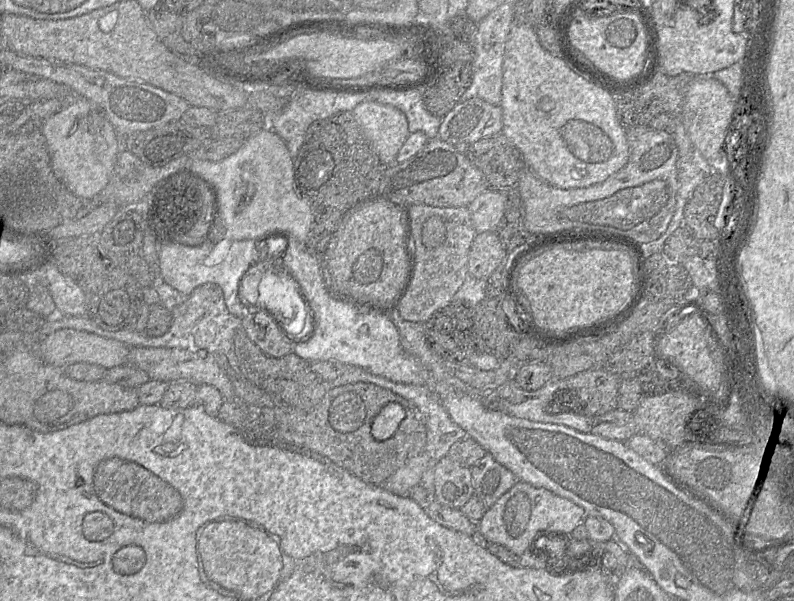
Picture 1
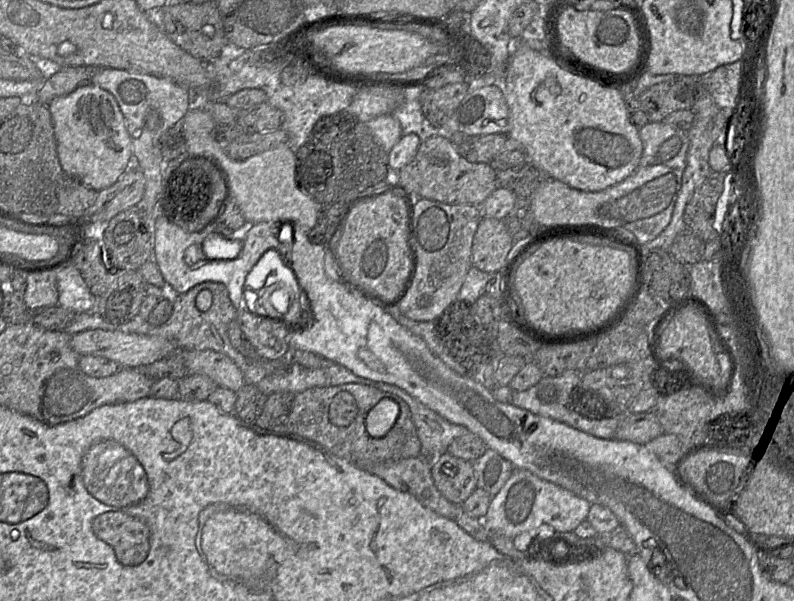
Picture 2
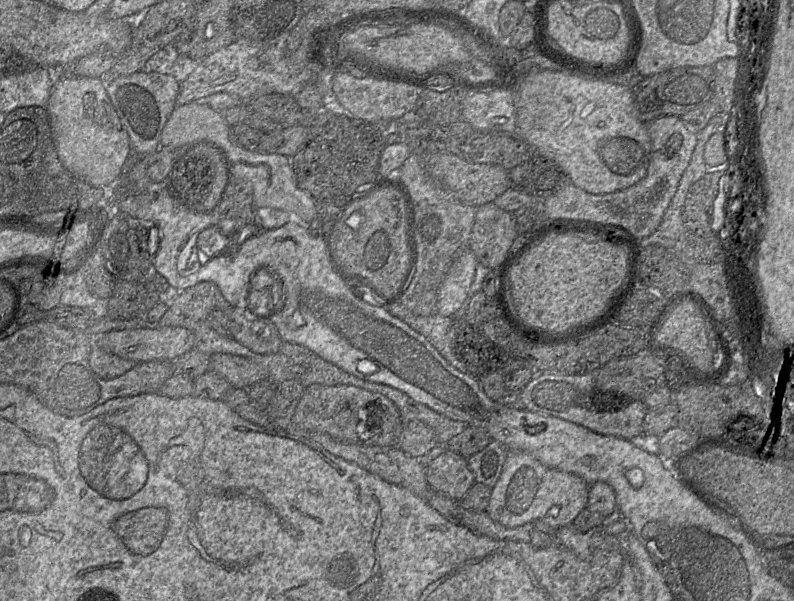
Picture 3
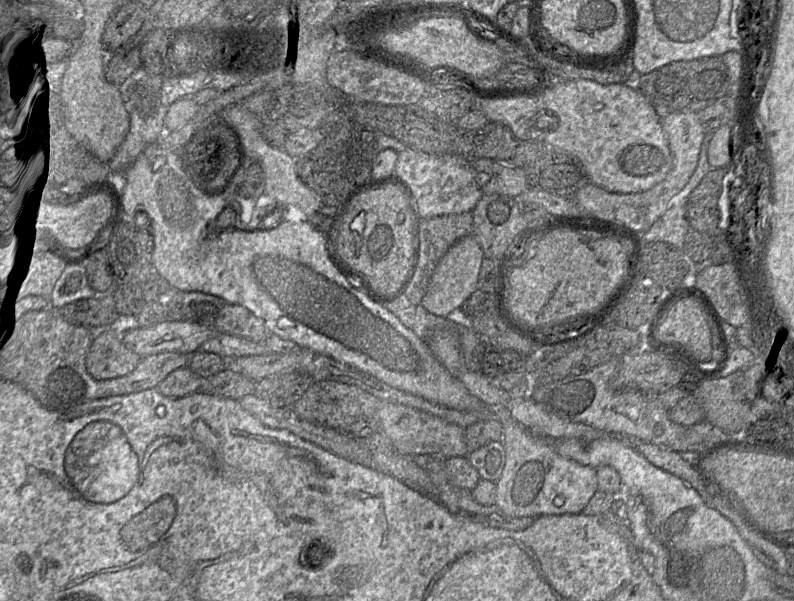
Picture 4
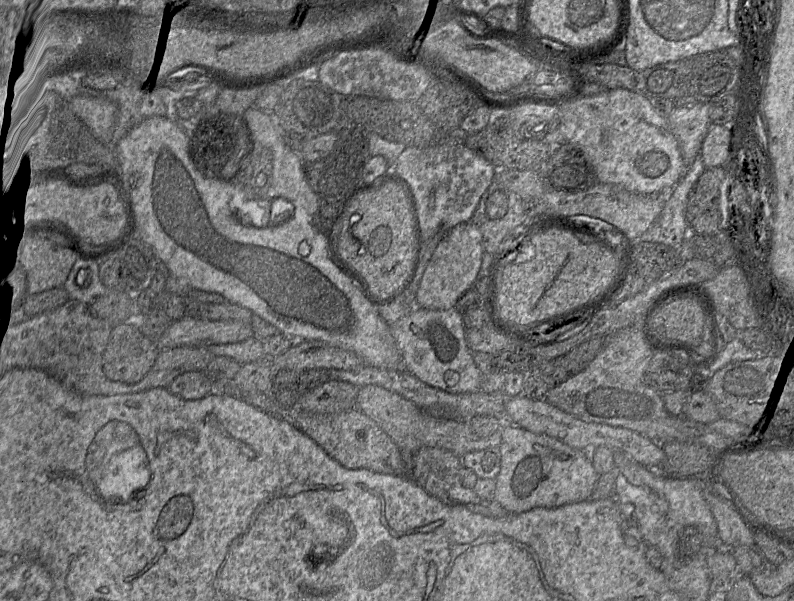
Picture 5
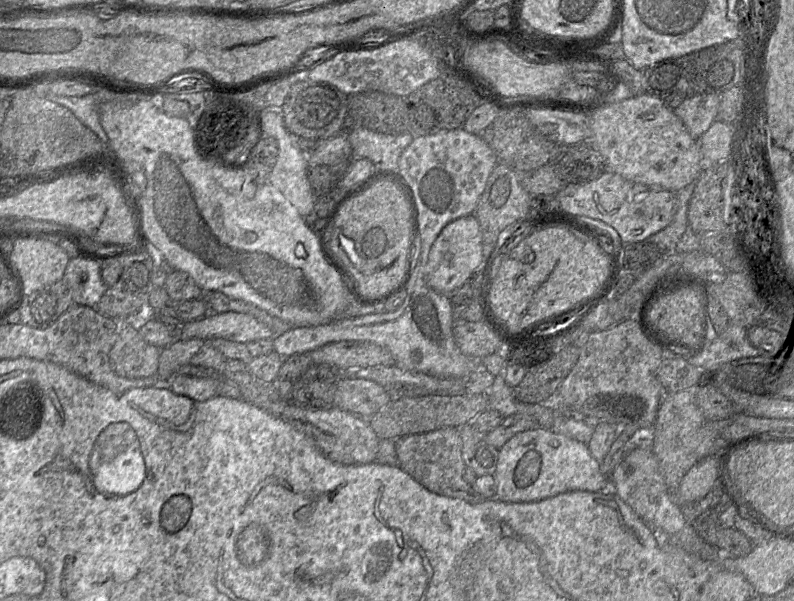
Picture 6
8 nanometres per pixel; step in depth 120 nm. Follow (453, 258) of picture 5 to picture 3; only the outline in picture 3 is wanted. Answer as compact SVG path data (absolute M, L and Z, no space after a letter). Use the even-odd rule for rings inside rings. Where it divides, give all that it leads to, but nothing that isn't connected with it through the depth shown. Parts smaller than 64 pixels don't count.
M470 248L452 262L438 292L436 314L452 317L467 302L478 259Z

